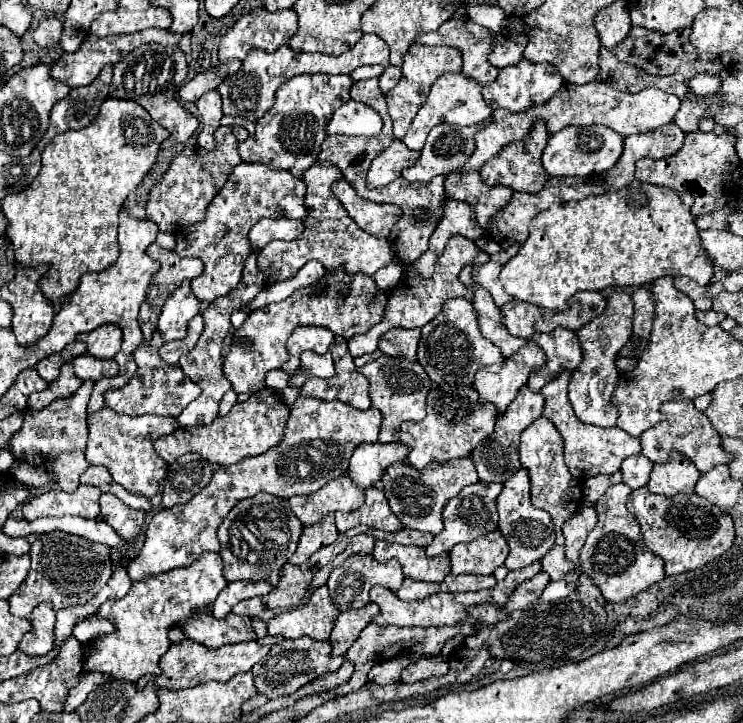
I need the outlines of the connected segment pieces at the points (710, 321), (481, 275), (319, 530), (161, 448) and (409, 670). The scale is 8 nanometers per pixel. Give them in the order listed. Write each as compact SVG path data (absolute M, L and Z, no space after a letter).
M707 310L707 312L695 312L695 316L703 322L703 324L707 324L707 326L717 326L721 320L725 320L725 314L721 314L721 312L715 312L715 310Z
M511 246L509 250L501 250L499 254L495 254L487 264L481 264L481 266L473 266L473 280L483 286L485 290L489 290L489 294L493 296L495 304L497 306L503 306L507 302L513 300L511 294L505 292L503 284L499 282L499 274L503 270L503 266L519 252L519 246Z
M327 514L319 524L307 526L303 530L301 542L297 544L297 550L295 550L293 558L289 558L289 564L301 566L303 562L309 560L311 554L315 554L317 550L321 550L323 546L333 544L337 540L337 536L339 536L339 532L335 528L335 516Z
M263 388L255 394L251 394L245 402L237 402L231 412L225 418L215 418L209 426L191 426L191 428L179 428L177 432L159 438L155 442L157 454L167 462L175 462L179 456L187 452L197 452L203 458L207 458L213 464L219 466L231 466L237 464L243 458L265 454L267 450L281 444L285 434L285 424L289 416L289 408L281 402L279 390Z
M439 654L439 656L431 656L431 658L421 658L417 662L413 662L411 666L407 666L401 674L401 680L407 684L419 682L419 680L427 680L431 676L443 676L449 670L449 662Z

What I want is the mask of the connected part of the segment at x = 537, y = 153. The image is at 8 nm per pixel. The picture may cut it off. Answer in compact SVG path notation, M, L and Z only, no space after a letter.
M537 122L537 126L533 128L533 134L529 134L529 138L525 142L515 142L505 146L505 150L501 150L501 154L497 154L497 158L491 158L489 162L485 162L483 170L481 170L481 178L485 184L505 184L513 190L541 190L541 186L547 182L547 174L545 168L541 164L541 156L543 150L547 146L549 134L545 130L543 122Z

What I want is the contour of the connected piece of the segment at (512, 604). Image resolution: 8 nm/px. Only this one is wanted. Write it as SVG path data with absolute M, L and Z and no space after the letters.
M541 570L535 578L523 582L515 592L513 596L509 598L509 602L505 604L505 608L511 608L511 614L513 612L521 612L521 610L527 610L529 604L533 604L535 600L539 600L539 596L543 594L545 586L551 582L549 574L545 570Z

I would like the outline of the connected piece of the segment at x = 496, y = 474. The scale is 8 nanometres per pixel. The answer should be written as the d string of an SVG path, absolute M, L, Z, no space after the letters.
M525 386L525 390L521 390L521 394L517 394L517 398L509 404L505 414L501 418L497 418L495 432L489 438L485 438L485 442L481 442L481 446L477 446L471 454L471 460L475 462L475 468L477 468L481 482L487 482L487 484L489 482L507 482L521 468L521 464L519 464L519 436L541 414L543 414L541 392L531 392Z

